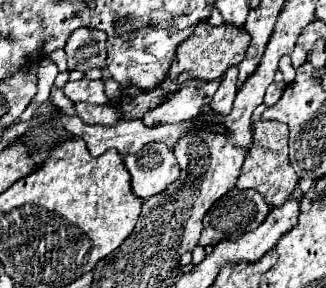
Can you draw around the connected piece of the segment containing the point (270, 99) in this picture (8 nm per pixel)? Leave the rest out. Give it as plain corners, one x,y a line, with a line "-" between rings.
273,82
273,84
269,84
269,88
265,92
265,104
273,106
281,98
283,88
285,88
285,82

